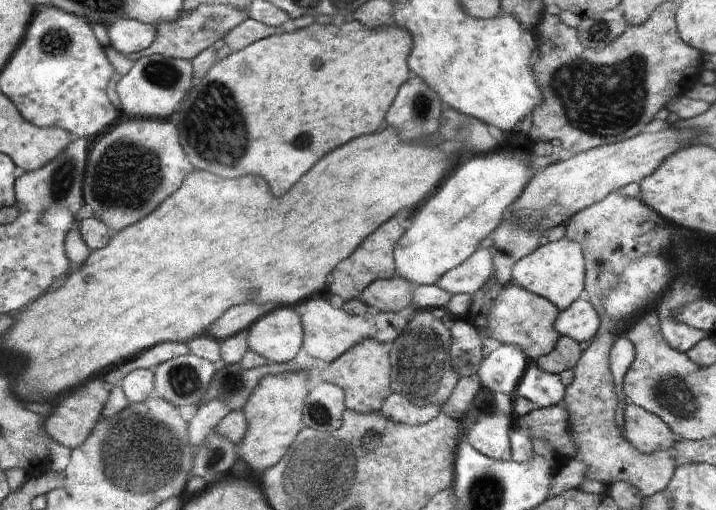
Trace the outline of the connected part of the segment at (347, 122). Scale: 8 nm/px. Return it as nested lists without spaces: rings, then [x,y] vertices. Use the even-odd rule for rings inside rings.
[[[346,22],[342,28],[334,30],[334,24],[330,26],[313,23],[308,27],[296,29],[290,33],[282,33],[263,38],[253,42],[250,46],[231,53],[229,56],[216,61],[212,68],[204,75],[204,78],[192,87],[188,92],[188,98],[180,105],[180,112],[176,112],[176,124],[180,124],[180,136],[184,136],[184,152],[192,156],[192,164],[196,164],[196,170],[208,170],[216,176],[224,178],[238,178],[238,176],[260,176],[272,184],[272,192],[276,196],[284,196],[290,186],[294,186],[304,172],[308,172],[318,158],[328,154],[330,150],[358,138],[358,136],[368,136],[380,130],[380,124],[398,92],[398,88],[408,80],[408,54],[412,50],[412,38],[406,30],[398,26],[388,26],[388,28],[376,28],[370,30],[362,26],[360,22]],[[202,122],[204,122],[204,164],[202,164]]]

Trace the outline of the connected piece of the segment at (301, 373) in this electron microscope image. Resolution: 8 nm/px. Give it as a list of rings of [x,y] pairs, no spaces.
[[[288,370],[267,374],[245,402],[242,410],[248,428],[244,440],[238,445],[239,458],[252,469],[262,472],[278,464],[295,442],[296,435],[303,430],[303,411],[308,396],[306,385],[310,382],[308,373],[306,370]]]

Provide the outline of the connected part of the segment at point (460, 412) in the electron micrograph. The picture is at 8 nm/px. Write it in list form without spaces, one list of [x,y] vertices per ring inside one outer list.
[[[478,372],[472,376],[462,376],[452,392],[450,398],[441,405],[441,412],[448,416],[453,416],[457,421],[464,420],[466,412],[470,412],[472,404],[477,400],[482,388]]]

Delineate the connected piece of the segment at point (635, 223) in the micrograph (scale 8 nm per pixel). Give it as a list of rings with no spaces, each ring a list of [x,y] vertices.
[[[617,191],[611,192],[606,199],[591,204],[578,214],[571,216],[567,222],[565,237],[582,245],[586,259],[586,291],[584,297],[602,313],[602,300],[612,292],[622,270],[628,268],[634,260],[648,256],[650,252],[660,252],[662,256],[672,257],[674,248],[670,246],[670,234],[660,220],[655,209],[645,205],[641,199],[622,196]]]

